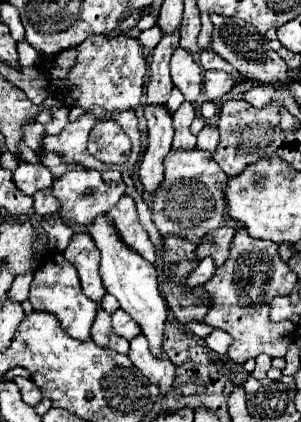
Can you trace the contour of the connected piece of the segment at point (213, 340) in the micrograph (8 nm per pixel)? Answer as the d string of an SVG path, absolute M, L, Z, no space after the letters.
M214 330L208 338L204 338L204 342L206 342L206 346L208 346L210 350L214 350L216 354L226 356L226 354L228 354L228 348L230 348L230 344L232 344L232 336L230 336L228 332L224 332L224 330Z

